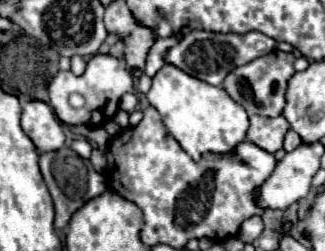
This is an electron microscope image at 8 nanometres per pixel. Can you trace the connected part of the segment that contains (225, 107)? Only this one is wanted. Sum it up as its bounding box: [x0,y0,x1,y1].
[146,63,248,157]

